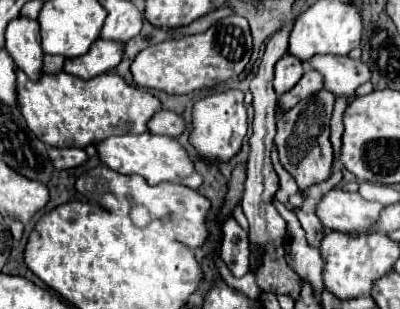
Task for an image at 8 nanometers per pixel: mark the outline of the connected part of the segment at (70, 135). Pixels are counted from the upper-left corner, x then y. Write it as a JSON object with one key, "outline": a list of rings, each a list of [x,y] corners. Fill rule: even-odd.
{"outline":[[[16,71],[18,75],[18,103],[20,111],[30,127],[30,131],[40,137],[42,143],[48,147],[88,147],[96,145],[112,135],[122,135],[122,133],[146,133],[148,131],[148,121],[162,109],[162,103],[158,97],[154,97],[148,91],[142,91],[138,87],[128,85],[118,73],[102,73],[94,79],[78,79],[76,75],[68,73],[58,73],[58,75],[42,75],[40,81],[30,81],[26,73]]]}

